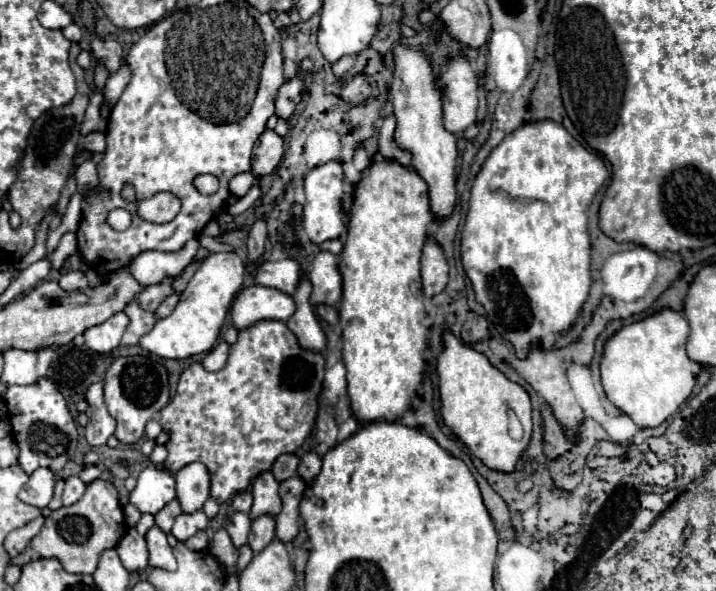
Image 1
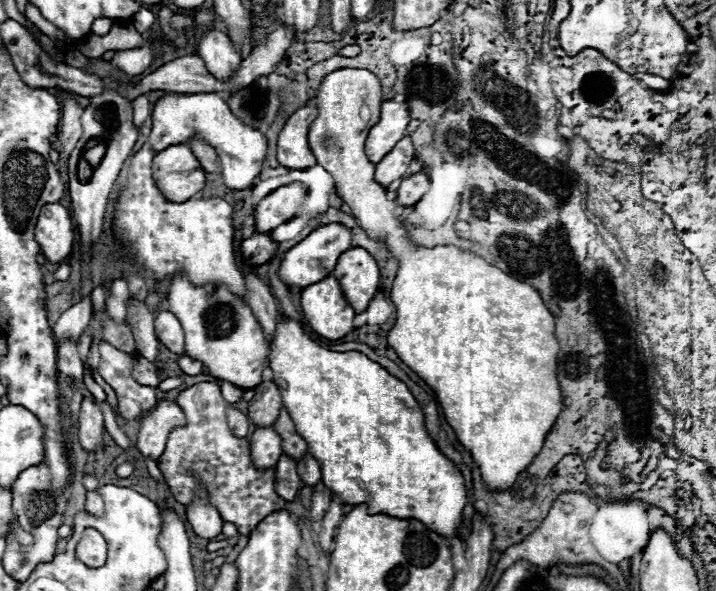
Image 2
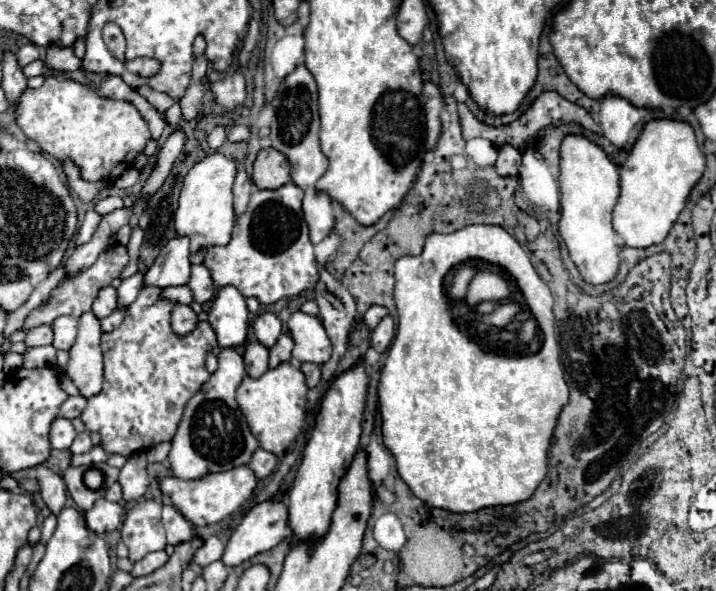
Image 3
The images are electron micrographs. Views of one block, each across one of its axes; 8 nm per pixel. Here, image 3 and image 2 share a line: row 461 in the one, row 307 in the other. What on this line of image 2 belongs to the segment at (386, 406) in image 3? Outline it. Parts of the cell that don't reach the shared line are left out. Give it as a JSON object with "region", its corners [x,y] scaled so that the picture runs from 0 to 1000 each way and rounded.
{"region":[[[478,115],[478,118],[469,118],[464,125],[458,125],[447,149],[444,149],[444,159],[441,159],[441,179],[447,186],[444,200],[436,206],[433,213],[433,223],[430,223],[430,240],[433,240],[433,250],[444,271],[447,281],[453,281],[464,298],[466,298],[466,308],[469,308],[469,328],[489,349],[492,355],[492,365],[497,369],[497,376],[503,379],[503,386],[514,396],[514,403],[520,406],[534,406],[539,413],[539,420],[545,423],[545,430],[556,440],[556,464],[550,470],[550,484],[547,484],[547,494],[545,494],[545,504],[553,518],[553,545],[547,552],[547,558],[542,562],[542,582],[553,592],[553,599],[559,602],[559,609],[564,616],[570,616],[609,667],[615,687],[617,687],[617,697],[620,697],[620,707],[623,714],[634,724],[637,731],[637,741],[640,748],[659,768],[659,778],[662,785],[668,788],[670,802],[673,802],[673,812],[679,819],[682,829],[687,832],[696,832],[696,829],[709,829],[715,826],[715,819],[721,816],[721,809],[737,792],[737,785],[743,785],[743,778],[749,775],[749,768],[757,761],[757,751],[765,738],[765,731],[771,728],[779,701],[785,697],[788,690],[785,663],[782,663],[782,650],[777,643],[777,606],[779,606],[779,596],[782,596],[782,585],[779,585],[779,575],[774,569],[774,535],[768,531],[768,525],[763,521],[763,514],[757,511],[751,491],[735,477],[726,477],[721,470],[715,470],[712,464],[701,460],[698,453],[682,447],[676,437],[670,437],[668,430],[656,426],[656,423],[645,423],[645,420],[637,420],[637,416],[606,416],[606,420],[592,420],[592,416],[584,416],[573,406],[570,393],[567,393],[567,382],[564,376],[550,362],[550,352],[553,352],[553,338],[542,338],[542,321],[536,315],[531,315],[525,305],[522,305],[522,277],[511,267],[508,261],[508,237],[514,230],[514,218],[522,213],[528,203],[531,203],[531,179],[534,179],[534,146],[531,146],[531,132],[525,125],[520,125],[517,118],[508,118],[508,115]]]}

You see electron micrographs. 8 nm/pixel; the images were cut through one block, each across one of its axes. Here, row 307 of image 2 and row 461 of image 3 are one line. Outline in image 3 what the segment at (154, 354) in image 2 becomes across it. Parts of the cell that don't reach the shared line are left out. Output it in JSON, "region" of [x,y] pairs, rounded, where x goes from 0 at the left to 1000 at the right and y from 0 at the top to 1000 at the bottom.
{"region":[[[193,765],[176,778],[176,785],[168,792],[165,819],[170,822],[173,849],[193,846],[207,826],[207,802],[204,802],[204,768]]]}

